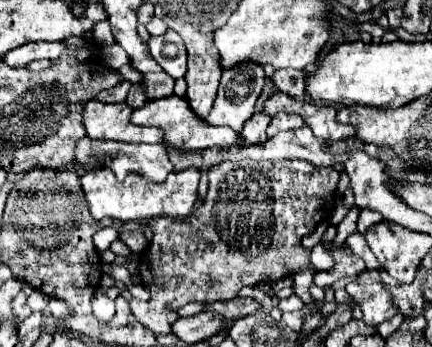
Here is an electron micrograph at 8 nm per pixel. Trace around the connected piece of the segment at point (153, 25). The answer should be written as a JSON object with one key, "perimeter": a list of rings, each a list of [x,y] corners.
{"perimeter":[[[153,17],[151,23],[147,23],[147,31],[149,31],[151,37],[153,37],[153,35],[165,35],[167,29],[169,29],[167,23],[165,23],[163,19],[159,19],[159,17]]]}

